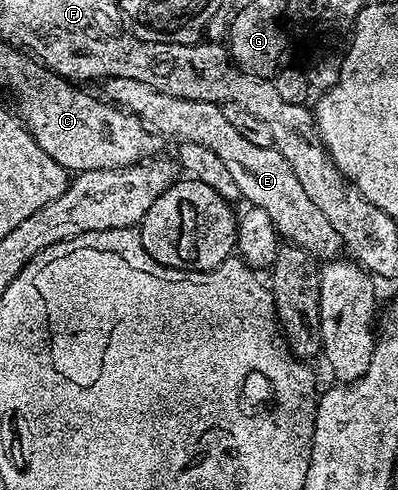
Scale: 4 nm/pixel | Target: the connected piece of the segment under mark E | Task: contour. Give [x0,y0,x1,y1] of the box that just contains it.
[104,78,342,260]

